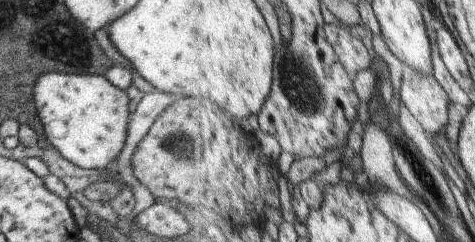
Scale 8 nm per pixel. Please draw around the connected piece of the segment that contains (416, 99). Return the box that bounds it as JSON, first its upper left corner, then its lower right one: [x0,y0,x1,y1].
[401,72,450,134]

